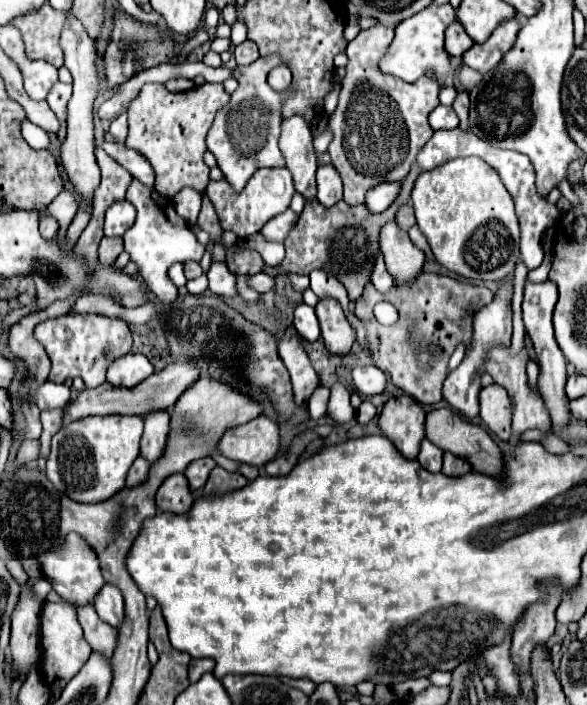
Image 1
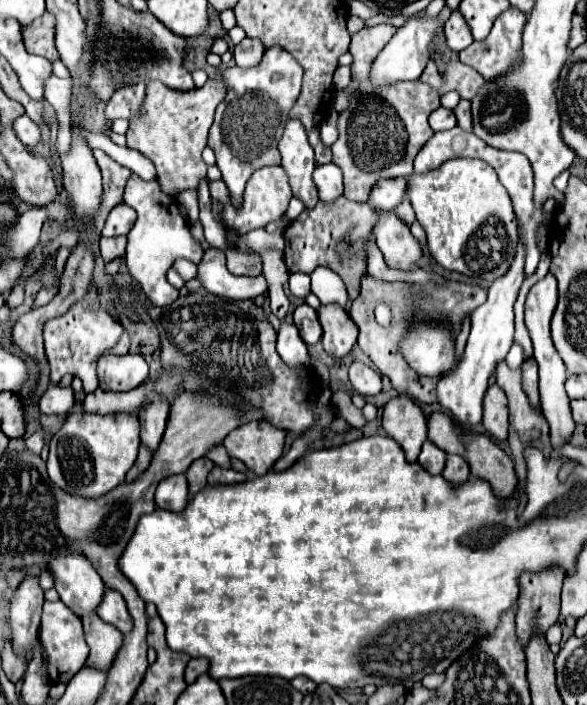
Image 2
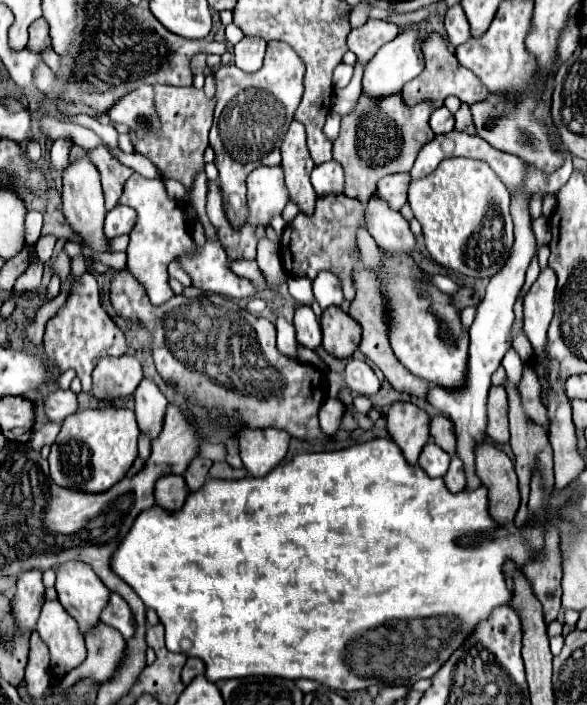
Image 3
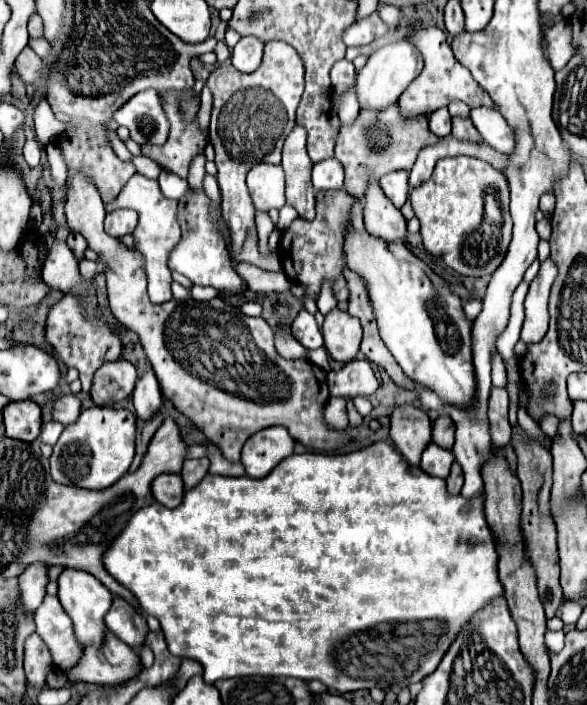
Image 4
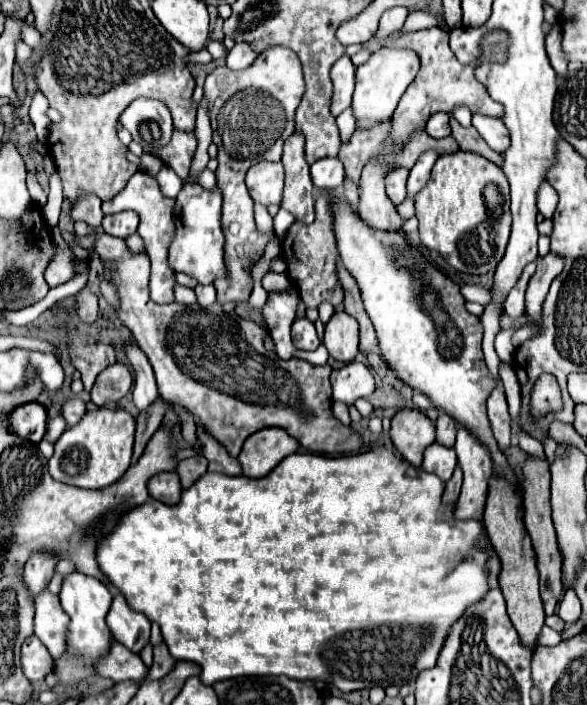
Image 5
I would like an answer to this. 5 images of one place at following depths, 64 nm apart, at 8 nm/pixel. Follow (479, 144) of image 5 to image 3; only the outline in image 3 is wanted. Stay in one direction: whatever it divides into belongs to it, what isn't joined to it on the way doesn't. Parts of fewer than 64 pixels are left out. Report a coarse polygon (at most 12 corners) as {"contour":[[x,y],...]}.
{"contour":[[462,104],[454,114],[454,130],[476,134],[470,106]]}

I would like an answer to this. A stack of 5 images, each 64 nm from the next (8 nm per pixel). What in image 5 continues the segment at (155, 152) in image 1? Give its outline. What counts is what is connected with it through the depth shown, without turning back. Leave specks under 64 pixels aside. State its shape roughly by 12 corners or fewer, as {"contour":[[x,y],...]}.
{"contour":[[174,130],[156,156],[186,180],[196,152],[194,132]]}

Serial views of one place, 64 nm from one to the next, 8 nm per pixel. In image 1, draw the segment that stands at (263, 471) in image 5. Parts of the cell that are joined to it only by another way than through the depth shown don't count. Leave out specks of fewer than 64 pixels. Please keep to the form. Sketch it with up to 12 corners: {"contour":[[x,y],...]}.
{"contour":[[268,416],[230,428],[220,454],[262,468],[280,450]]}

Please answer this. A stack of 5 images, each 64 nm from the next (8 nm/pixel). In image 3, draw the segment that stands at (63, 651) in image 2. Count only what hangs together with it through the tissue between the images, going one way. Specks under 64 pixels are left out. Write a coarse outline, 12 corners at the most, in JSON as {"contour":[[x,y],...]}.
{"contour":[[58,600],[44,602],[36,632],[54,676],[86,658],[78,622]]}

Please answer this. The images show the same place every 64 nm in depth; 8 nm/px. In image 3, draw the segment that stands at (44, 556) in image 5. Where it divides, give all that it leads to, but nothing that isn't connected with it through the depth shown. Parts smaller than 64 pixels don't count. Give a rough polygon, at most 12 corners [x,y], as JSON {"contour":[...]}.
{"contour":[[40,570],[18,576],[12,606],[22,630],[34,630],[44,604]]}

